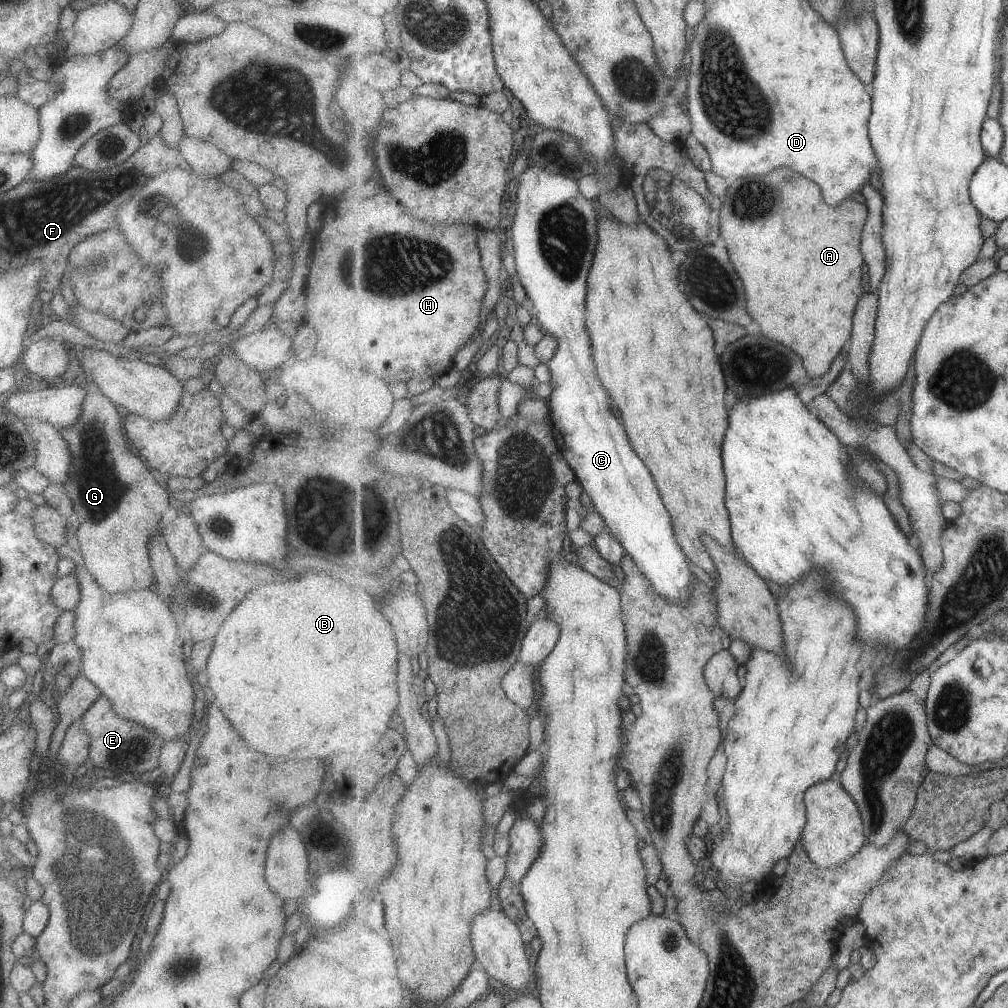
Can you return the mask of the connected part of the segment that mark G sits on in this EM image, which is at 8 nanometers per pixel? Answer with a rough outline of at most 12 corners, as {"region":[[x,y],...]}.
{"region":[[87,374],[60,486],[83,568],[107,594],[148,589],[169,506]]}

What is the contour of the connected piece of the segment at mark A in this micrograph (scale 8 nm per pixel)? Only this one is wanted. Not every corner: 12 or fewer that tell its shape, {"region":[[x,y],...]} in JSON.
{"region":[[791,168],[730,182],[765,336],[825,376],[853,337],[867,205]]}

